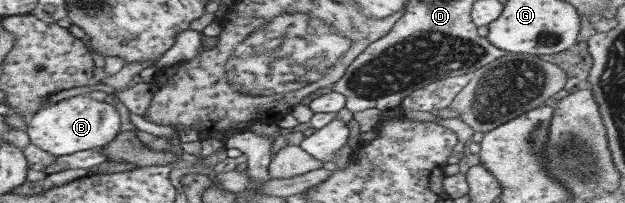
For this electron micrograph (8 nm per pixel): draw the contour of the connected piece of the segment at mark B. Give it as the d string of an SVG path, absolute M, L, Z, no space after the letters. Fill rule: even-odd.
M73 96L54 103L46 103L34 114L24 127L29 142L54 157L70 155L77 151L105 146L120 129L118 112L112 103L95 100L89 96Z

